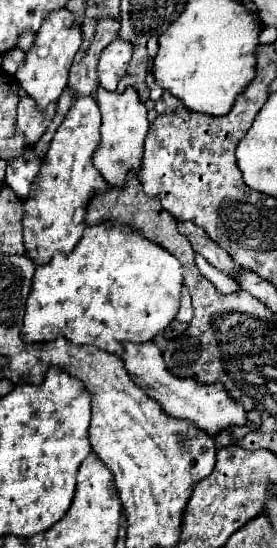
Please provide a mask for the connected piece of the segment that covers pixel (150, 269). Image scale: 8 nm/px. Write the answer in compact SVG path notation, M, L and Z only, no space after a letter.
M102 223L86 227L84 237L70 255L56 253L50 263L36 267L26 303L22 340L25 343L44 343L62 335L76 345L94 345L122 357L124 341L152 341L176 319L180 309L182 273L184 269L174 255L124 225L114 227L112 223Z

